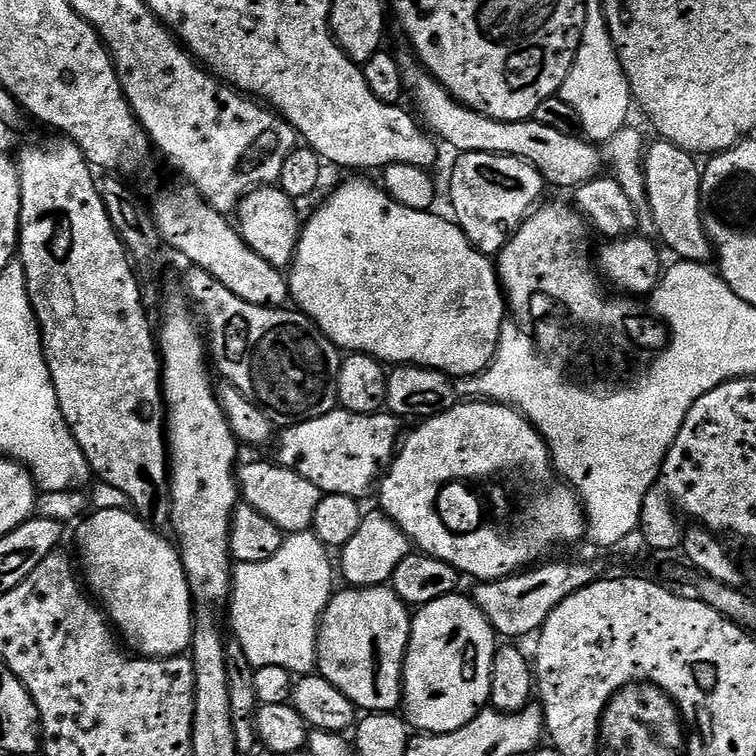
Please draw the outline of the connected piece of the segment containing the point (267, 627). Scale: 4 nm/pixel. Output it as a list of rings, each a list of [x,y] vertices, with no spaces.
[[[309,530],[291,533],[285,539],[282,550],[278,550],[274,558],[266,558],[266,562],[236,564],[233,567],[230,605],[232,604],[232,628],[236,631],[234,640],[242,646],[253,669],[282,666],[293,674],[312,674],[317,671],[316,639],[320,633],[320,618],[334,595],[334,560],[328,556],[331,556],[329,549],[324,547],[315,532]]]

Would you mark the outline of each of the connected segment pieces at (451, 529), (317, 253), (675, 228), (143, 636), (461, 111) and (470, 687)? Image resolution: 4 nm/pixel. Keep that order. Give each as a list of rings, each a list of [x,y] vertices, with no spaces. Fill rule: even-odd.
[[[473,400],[471,402],[458,402],[450,410],[446,410],[437,416],[430,416],[419,421],[420,424],[412,433],[403,437],[398,451],[392,457],[383,476],[378,481],[378,493],[380,492],[379,511],[393,520],[397,526],[409,538],[413,545],[416,544],[421,553],[433,556],[450,566],[454,566],[457,572],[465,577],[473,576],[473,581],[503,580],[506,576],[519,573],[521,570],[531,569],[541,562],[547,561],[548,556],[555,548],[563,544],[576,544],[586,536],[586,517],[584,505],[579,496],[573,492],[569,484],[565,484],[560,473],[552,464],[552,456],[548,453],[548,444],[540,436],[540,431],[527,420],[521,412],[515,408],[509,408],[506,404],[493,404],[486,400]]]
[[[352,180],[341,183],[340,187],[315,209],[312,217],[303,221],[300,229],[300,241],[292,263],[286,272],[288,295],[291,303],[303,312],[317,328],[323,332],[327,340],[348,354],[372,356],[388,366],[401,364],[417,364],[419,368],[433,368],[447,376],[479,376],[487,368],[496,352],[496,343],[500,341],[500,327],[506,323],[506,301],[498,279],[498,268],[489,257],[469,244],[466,234],[459,224],[451,219],[443,220],[435,216],[435,211],[419,212],[410,210],[394,198],[390,198],[383,187],[367,184],[364,180]]]
[[[656,138],[647,145],[643,168],[649,208],[656,223],[656,236],[659,243],[673,252],[680,260],[708,262],[713,259],[714,245],[708,239],[708,231],[700,217],[700,178],[701,165],[691,152],[671,144],[669,140]]]
[[[123,507],[118,510],[93,511],[79,521],[78,527],[76,548],[80,551],[79,567],[82,569],[83,579],[86,584],[88,579],[87,587],[90,592],[92,587],[93,592],[91,595],[102,605],[122,640],[124,635],[125,642],[133,648],[131,651],[144,658],[167,658],[187,653],[192,646],[194,601],[177,545],[171,539],[168,541],[166,537],[160,536],[164,534],[151,524],[145,524],[135,512]]]
[[[405,50],[404,53],[399,53],[398,59],[400,73],[404,79],[404,90],[407,99],[412,99],[411,107],[415,115],[437,141],[445,140],[450,147],[456,148],[457,153],[485,152],[513,156],[533,164],[544,179],[545,185],[552,187],[553,184],[556,188],[568,188],[568,190],[575,190],[578,186],[582,186],[582,182],[590,182],[595,176],[601,175],[602,152],[595,143],[580,136],[549,130],[546,126],[542,126],[542,122],[534,119],[510,122],[483,116],[482,113],[460,103],[447,88],[433,79],[411,51]]]
[[[453,594],[446,598],[438,598],[438,602],[430,602],[419,609],[420,613],[412,616],[412,633],[408,639],[408,651],[404,658],[404,675],[402,677],[402,712],[409,725],[420,734],[439,734],[442,732],[453,732],[462,726],[466,726],[479,714],[490,701],[490,682],[492,681],[492,663],[496,657],[498,647],[498,633],[492,629],[491,622],[484,617],[482,610],[475,600],[467,595]]]

